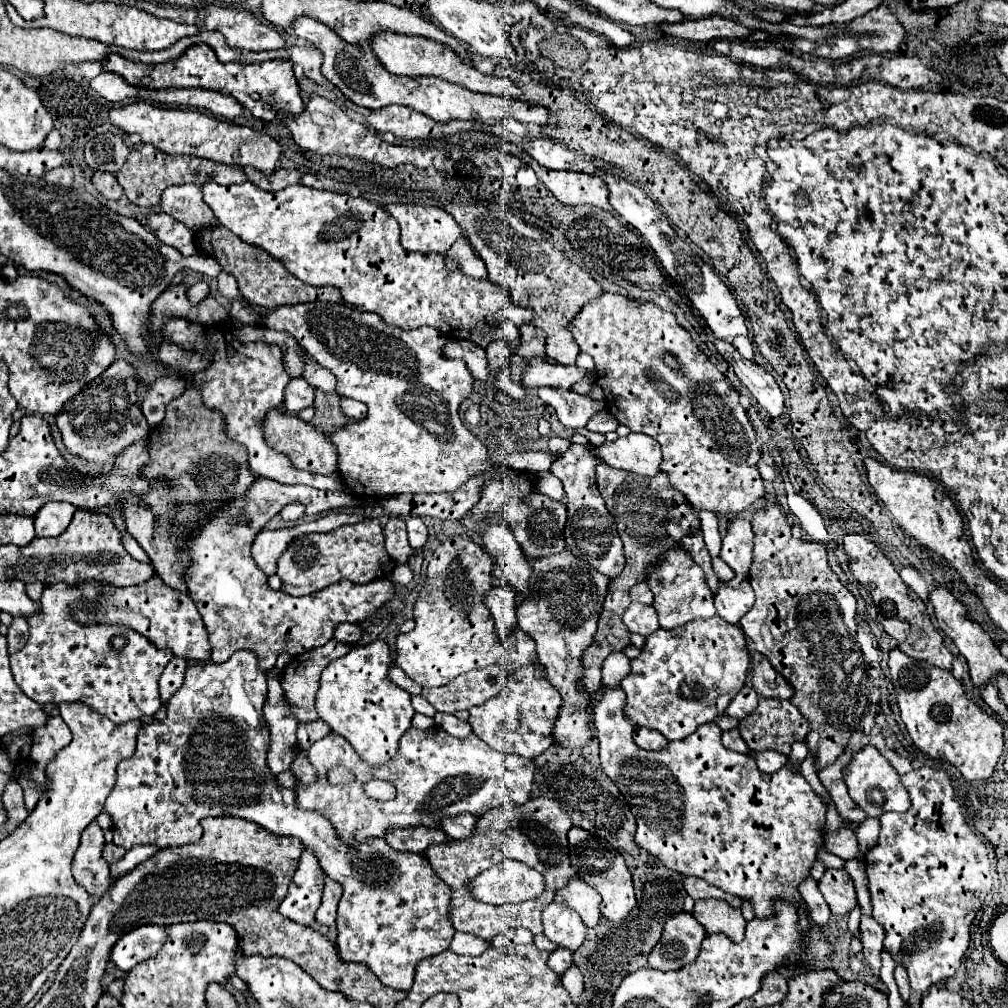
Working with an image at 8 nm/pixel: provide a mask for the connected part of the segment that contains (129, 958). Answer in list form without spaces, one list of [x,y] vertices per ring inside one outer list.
[[[143,925],[139,929],[133,929],[131,933],[123,935],[111,949],[109,961],[121,969],[131,971],[139,961],[147,961],[149,957],[157,955],[161,945],[165,943],[167,933],[165,927],[159,925]]]

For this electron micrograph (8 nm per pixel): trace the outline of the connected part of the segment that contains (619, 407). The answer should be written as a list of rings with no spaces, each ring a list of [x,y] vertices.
[[[601,293],[595,301],[589,301],[587,305],[583,305],[583,309],[579,311],[579,315],[571,321],[569,325],[577,345],[581,351],[589,353],[595,361],[595,383],[605,391],[605,401],[607,401],[607,409],[609,413],[621,423],[621,425],[627,425],[633,433],[645,433],[649,437],[653,437],[659,445],[661,445],[661,451],[663,451],[663,461],[661,461],[661,471],[669,473],[669,481],[673,483],[673,487],[677,491],[681,491],[687,501],[691,503],[693,509],[697,511],[713,511],[713,513],[741,513],[745,511],[749,505],[753,505],[757,499],[763,497],[763,479],[757,471],[757,461],[761,459],[761,451],[759,451],[759,445],[755,441],[755,429],[747,417],[747,411],[745,407],[739,403],[739,391],[727,383],[727,377],[709,361],[709,357],[695,345],[695,341],[691,339],[689,331],[683,329],[677,321],[675,321],[675,315],[669,313],[669,311],[663,311],[659,309],[657,305],[653,303],[641,303],[641,301],[635,301],[635,299],[627,299],[625,295],[621,293]]]

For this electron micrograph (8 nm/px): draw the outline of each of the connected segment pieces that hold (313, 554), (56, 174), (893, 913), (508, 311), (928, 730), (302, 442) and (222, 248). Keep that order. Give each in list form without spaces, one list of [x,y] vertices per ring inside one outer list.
[[[365,519],[355,525],[343,525],[331,533],[311,533],[297,537],[289,549],[279,557],[277,575],[281,577],[281,589],[289,595],[301,597],[323,587],[329,587],[341,579],[353,583],[371,583],[393,569],[393,561],[385,551],[385,537],[379,519]]]
[[[71,163],[69,165],[61,165],[57,169],[51,169],[43,179],[53,183],[53,185],[71,187],[71,183],[73,183],[73,167],[71,167]]]
[[[919,767],[901,775],[901,783],[911,795],[911,807],[905,813],[883,813],[879,817],[879,841],[871,851],[865,853],[869,879],[867,889],[871,895],[873,919],[879,921],[887,931],[885,949],[907,969],[911,987],[919,993],[927,993],[931,985],[953,977],[959,969],[961,957],[969,949],[969,925],[989,895],[993,879],[987,845],[971,831],[967,819],[963,817],[961,807],[955,801],[949,775],[941,769]]]
[[[505,305],[503,307],[503,317],[511,319],[515,325],[523,325],[523,323],[533,321],[533,311],[519,309],[519,307],[513,307],[513,305]]]
[[[897,647],[889,653],[889,671],[901,719],[913,743],[923,753],[953,763],[965,781],[989,779],[1003,753],[1003,725],[967,699],[961,681],[951,671],[911,659]]]
[[[271,409],[263,423],[263,431],[265,431],[267,445],[271,445],[279,453],[285,453],[287,457],[291,457],[291,461],[297,469],[305,469],[305,471],[319,473],[319,475],[337,471],[337,449],[331,443],[331,439],[327,439],[327,435],[323,431],[317,431],[311,423],[299,419],[297,415]]]
[[[215,227],[215,229],[205,229],[197,233],[199,239],[199,249],[205,255],[211,255],[219,261],[223,271],[231,273],[237,283],[239,291],[249,299],[251,305],[259,305],[265,309],[275,309],[281,305],[293,305],[293,303],[307,303],[307,301],[329,301],[329,303],[341,303],[341,293],[335,287],[311,287],[299,281],[295,275],[291,275],[285,265],[267,255],[267,251],[247,245],[239,237],[235,237],[229,229],[225,227]]]

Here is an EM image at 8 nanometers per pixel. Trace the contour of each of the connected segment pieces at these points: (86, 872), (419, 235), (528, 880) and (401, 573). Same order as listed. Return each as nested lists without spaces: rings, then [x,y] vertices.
[[[93,821],[81,835],[81,845],[77,847],[75,859],[73,859],[73,877],[79,885],[83,885],[89,895],[101,897],[109,887],[113,885],[109,877],[109,863],[101,857],[105,839],[103,831]]]
[[[389,203],[389,205],[383,205],[383,209],[399,221],[399,225],[401,225],[401,245],[407,251],[421,251],[421,253],[437,251],[437,253],[445,255],[447,249],[461,235],[461,229],[453,221],[453,217],[439,207],[427,207],[427,205],[421,205],[421,203]]]
[[[503,861],[469,881],[469,893],[477,901],[493,905],[523,903],[543,893],[543,875],[519,861]]]
[[[397,565],[391,573],[391,581],[395,585],[407,585],[413,579],[413,571],[407,565]]]

